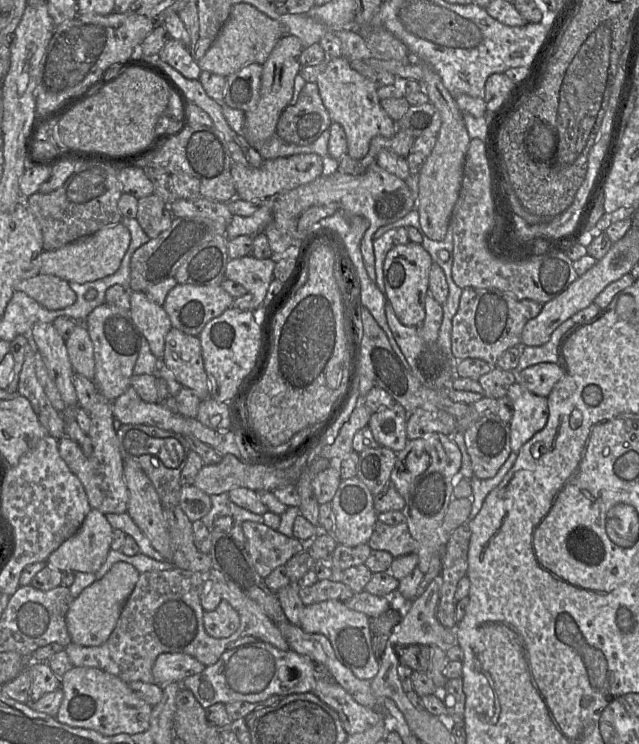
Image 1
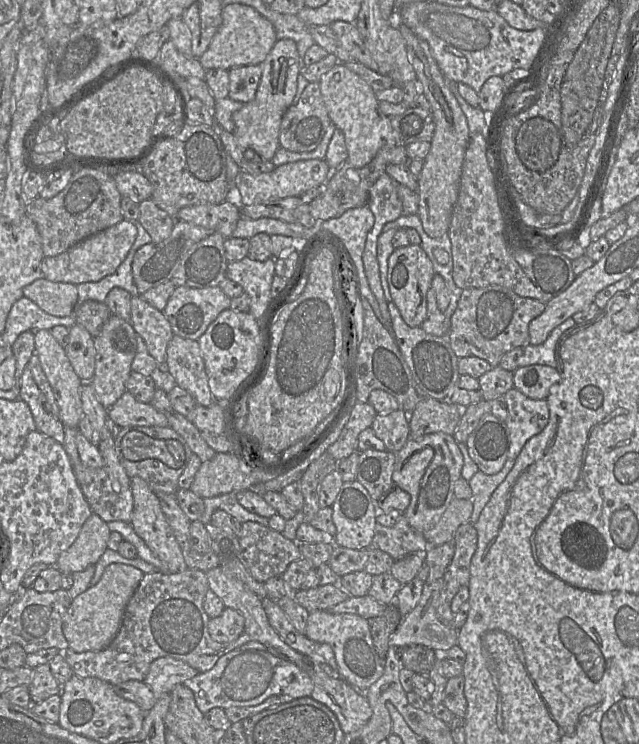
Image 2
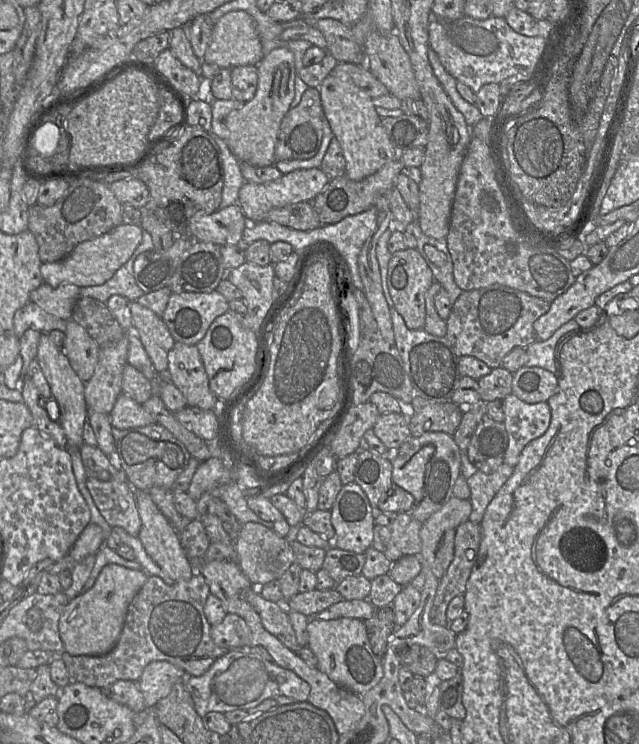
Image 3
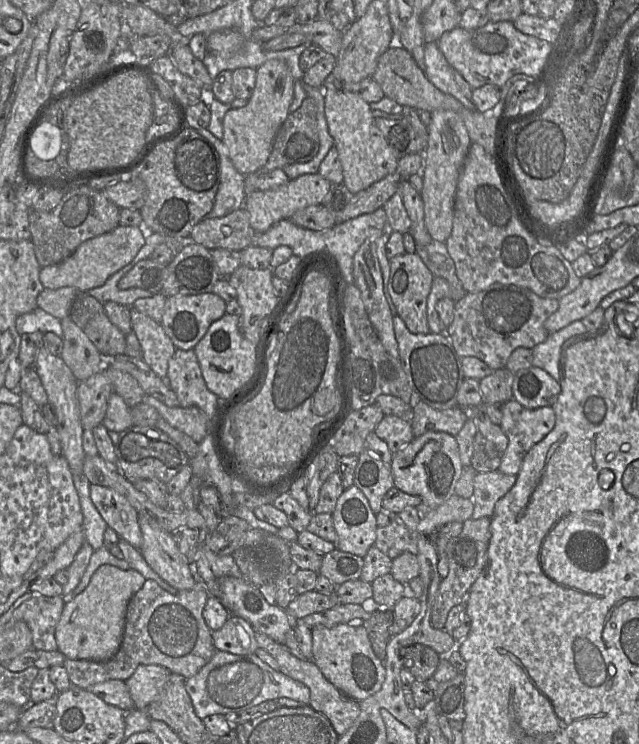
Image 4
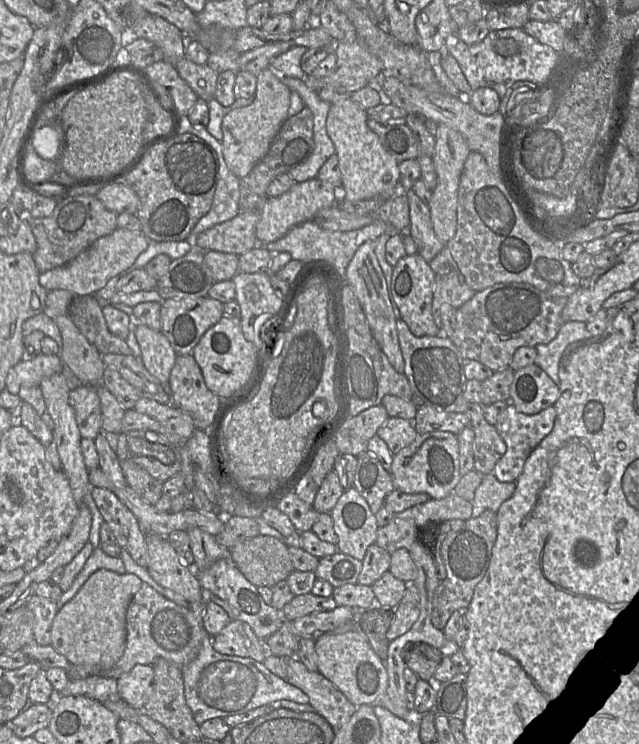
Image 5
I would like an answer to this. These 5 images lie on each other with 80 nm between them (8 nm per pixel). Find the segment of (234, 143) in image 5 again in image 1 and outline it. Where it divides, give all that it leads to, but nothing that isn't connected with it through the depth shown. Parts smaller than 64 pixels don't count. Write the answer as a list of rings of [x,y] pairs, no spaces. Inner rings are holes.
[[[284,35],[276,44],[267,61],[262,65],[263,73],[260,86],[260,98],[254,109],[245,112],[242,134],[248,143],[259,149],[276,134],[277,122],[283,110],[290,105],[294,93],[295,77],[302,69],[300,55],[303,51],[301,40],[294,35]]]

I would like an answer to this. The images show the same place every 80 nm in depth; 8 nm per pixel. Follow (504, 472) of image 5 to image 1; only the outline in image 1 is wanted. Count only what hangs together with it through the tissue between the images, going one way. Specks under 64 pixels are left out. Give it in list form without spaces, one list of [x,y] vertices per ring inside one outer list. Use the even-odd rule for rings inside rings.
[[[517,381],[509,387],[507,396],[514,408],[509,422],[511,449],[518,455],[521,447],[545,427],[549,417],[548,402],[546,397],[533,394]]]

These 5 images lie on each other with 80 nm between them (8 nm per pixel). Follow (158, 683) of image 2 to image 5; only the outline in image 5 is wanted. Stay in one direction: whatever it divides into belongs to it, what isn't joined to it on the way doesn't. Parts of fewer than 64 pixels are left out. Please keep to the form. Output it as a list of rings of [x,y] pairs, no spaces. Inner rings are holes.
[[[136,665],[117,679],[121,700],[135,709],[143,709],[151,692],[154,670],[151,665]]]

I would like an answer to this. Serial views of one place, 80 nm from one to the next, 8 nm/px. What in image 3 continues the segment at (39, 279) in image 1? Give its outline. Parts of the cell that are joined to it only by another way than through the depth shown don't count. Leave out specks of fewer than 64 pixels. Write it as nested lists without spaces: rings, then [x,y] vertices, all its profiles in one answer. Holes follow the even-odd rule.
[[[43,282],[30,292],[29,299],[45,312],[63,320],[72,319],[73,307],[80,297],[80,288],[63,284],[53,288]]]

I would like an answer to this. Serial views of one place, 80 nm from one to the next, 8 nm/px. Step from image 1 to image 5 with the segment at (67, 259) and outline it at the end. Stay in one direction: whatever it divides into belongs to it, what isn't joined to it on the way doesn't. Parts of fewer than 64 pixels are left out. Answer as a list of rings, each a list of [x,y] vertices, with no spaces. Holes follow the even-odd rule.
[[[116,228],[112,233],[96,240],[69,263],[40,273],[39,283],[47,291],[63,289],[75,296],[95,295],[112,277],[132,266],[138,256],[147,249],[149,241],[151,240],[142,231]]]

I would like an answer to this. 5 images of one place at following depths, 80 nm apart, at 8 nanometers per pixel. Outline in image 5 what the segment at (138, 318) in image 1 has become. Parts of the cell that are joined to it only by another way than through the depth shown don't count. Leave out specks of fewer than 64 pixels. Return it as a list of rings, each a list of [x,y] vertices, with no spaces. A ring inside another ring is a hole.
[[[135,324],[134,333],[140,347],[140,360],[144,367],[163,386],[167,387],[177,353],[161,331]]]

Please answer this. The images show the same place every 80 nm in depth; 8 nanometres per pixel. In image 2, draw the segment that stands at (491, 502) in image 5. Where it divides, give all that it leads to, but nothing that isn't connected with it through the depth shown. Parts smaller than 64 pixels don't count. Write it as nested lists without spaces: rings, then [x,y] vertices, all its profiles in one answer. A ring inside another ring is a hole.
[[[515,459],[506,460],[502,469],[496,474],[488,475],[480,470],[469,480],[469,485],[472,490],[471,501],[473,511],[470,517],[470,523],[474,524],[480,517],[480,514],[491,498],[492,493],[506,478],[515,464]]]

